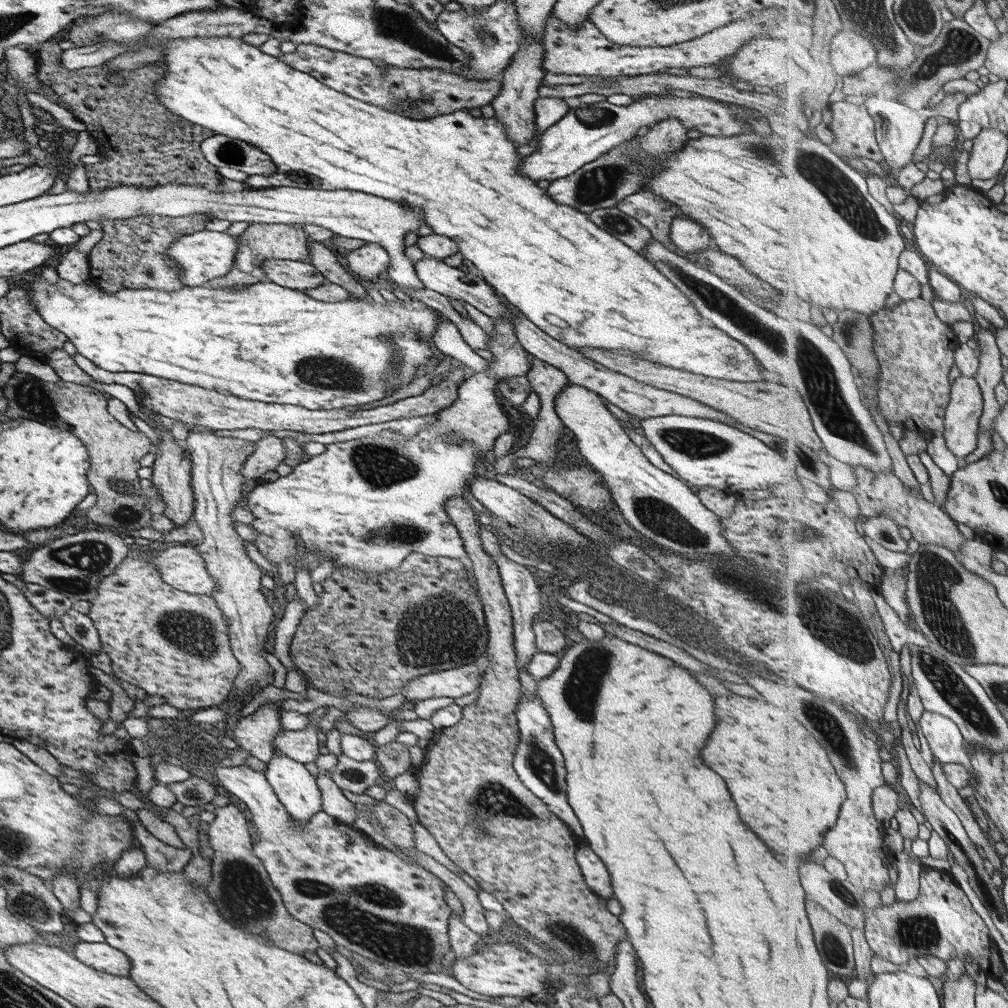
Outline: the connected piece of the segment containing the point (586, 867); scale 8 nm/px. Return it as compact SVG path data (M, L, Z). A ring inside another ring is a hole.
M583 837L577 839L574 857L584 878L584 883L593 891L593 894L596 894L603 902L613 898L609 873Z

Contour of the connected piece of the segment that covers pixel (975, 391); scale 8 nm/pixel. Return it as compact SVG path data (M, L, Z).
M957 377L952 383L952 401L946 414L944 436L961 462L977 450L983 413L984 396L979 381L975 377Z

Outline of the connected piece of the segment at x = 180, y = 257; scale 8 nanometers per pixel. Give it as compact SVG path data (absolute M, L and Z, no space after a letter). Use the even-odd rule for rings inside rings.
M201 230L183 236L165 251L165 256L174 262L181 284L187 287L201 287L212 279L232 273L232 264L237 251L237 237L224 232Z

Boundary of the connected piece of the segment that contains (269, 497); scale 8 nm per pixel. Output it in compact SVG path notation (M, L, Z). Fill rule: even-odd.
M497 317L491 318L493 323L492 333L488 334L488 345L487 349L493 355L493 360L489 360L489 364L486 368L486 371L481 372L469 372L470 376L466 378L463 383L461 383L456 389L456 397L454 401L446 406L444 409L438 410L434 416L436 419L421 427L418 430L418 433L415 433L413 436L410 436L405 440L391 440L385 437L380 437L379 435L369 435L366 437L359 437L353 440L346 440L343 442L334 442L325 445L325 451L320 454L311 456L307 461L300 462L294 466L289 474L283 477L279 477L275 481L256 481L251 483L244 492L244 500L246 503L245 509L248 508L248 511L253 514L253 522L250 522L252 528L254 528L259 535L255 537L254 541L251 541L251 544L255 545L258 551L275 567L279 562L288 558L290 562L295 558L295 543L291 538L292 534L297 534L303 542L303 546L306 548L306 552L310 551L317 554L319 558L319 563L323 559L327 559L334 564L333 569L353 569L358 573L373 573L374 575L380 575L385 571L390 571L396 569L399 566L399 563L410 553L418 552L427 556L436 556L436 557L445 557L445 558L454 558L462 560L466 557L466 552L462 543L462 538L459 536L457 527L451 522L451 519L448 517L448 514L444 509L444 502L453 499L453 497L462 497L462 493L466 490L468 480L473 477L473 471L475 470L476 460L480 458L480 452L491 452L493 447L493 442L495 438L500 434L504 434L507 430L507 419L501 412L499 404L495 399L496 391L496 382L505 378L506 376L523 376L528 371L530 367L529 364L529 354L521 348L520 342L516 339L516 334L513 328L512 320L509 317ZM446 432L451 432L453 437L463 438L462 443L451 442L447 439L444 439L444 434Z

